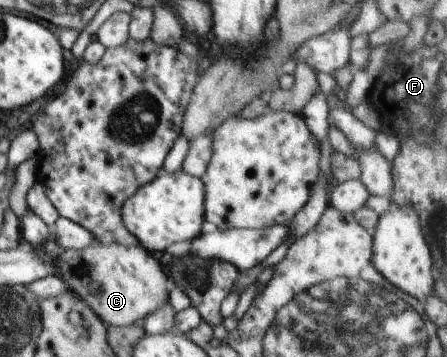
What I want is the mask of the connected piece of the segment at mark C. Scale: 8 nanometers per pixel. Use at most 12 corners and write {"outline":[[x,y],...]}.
{"outline":[[59,250],[57,274],[107,326],[169,303],[151,252]]}

